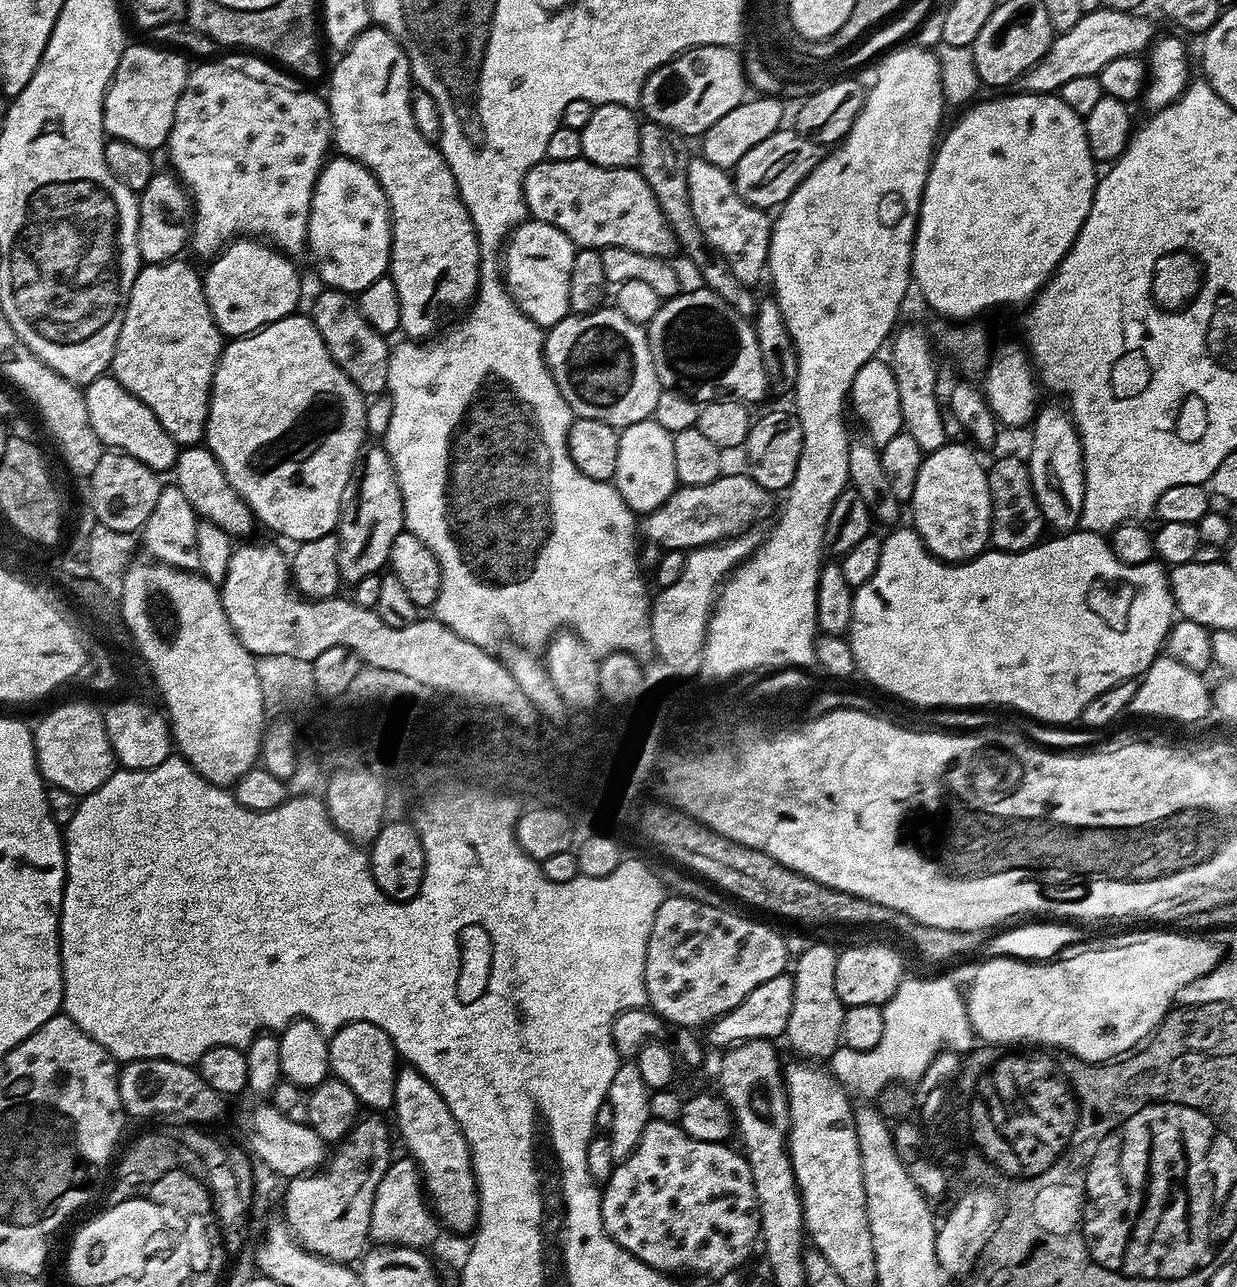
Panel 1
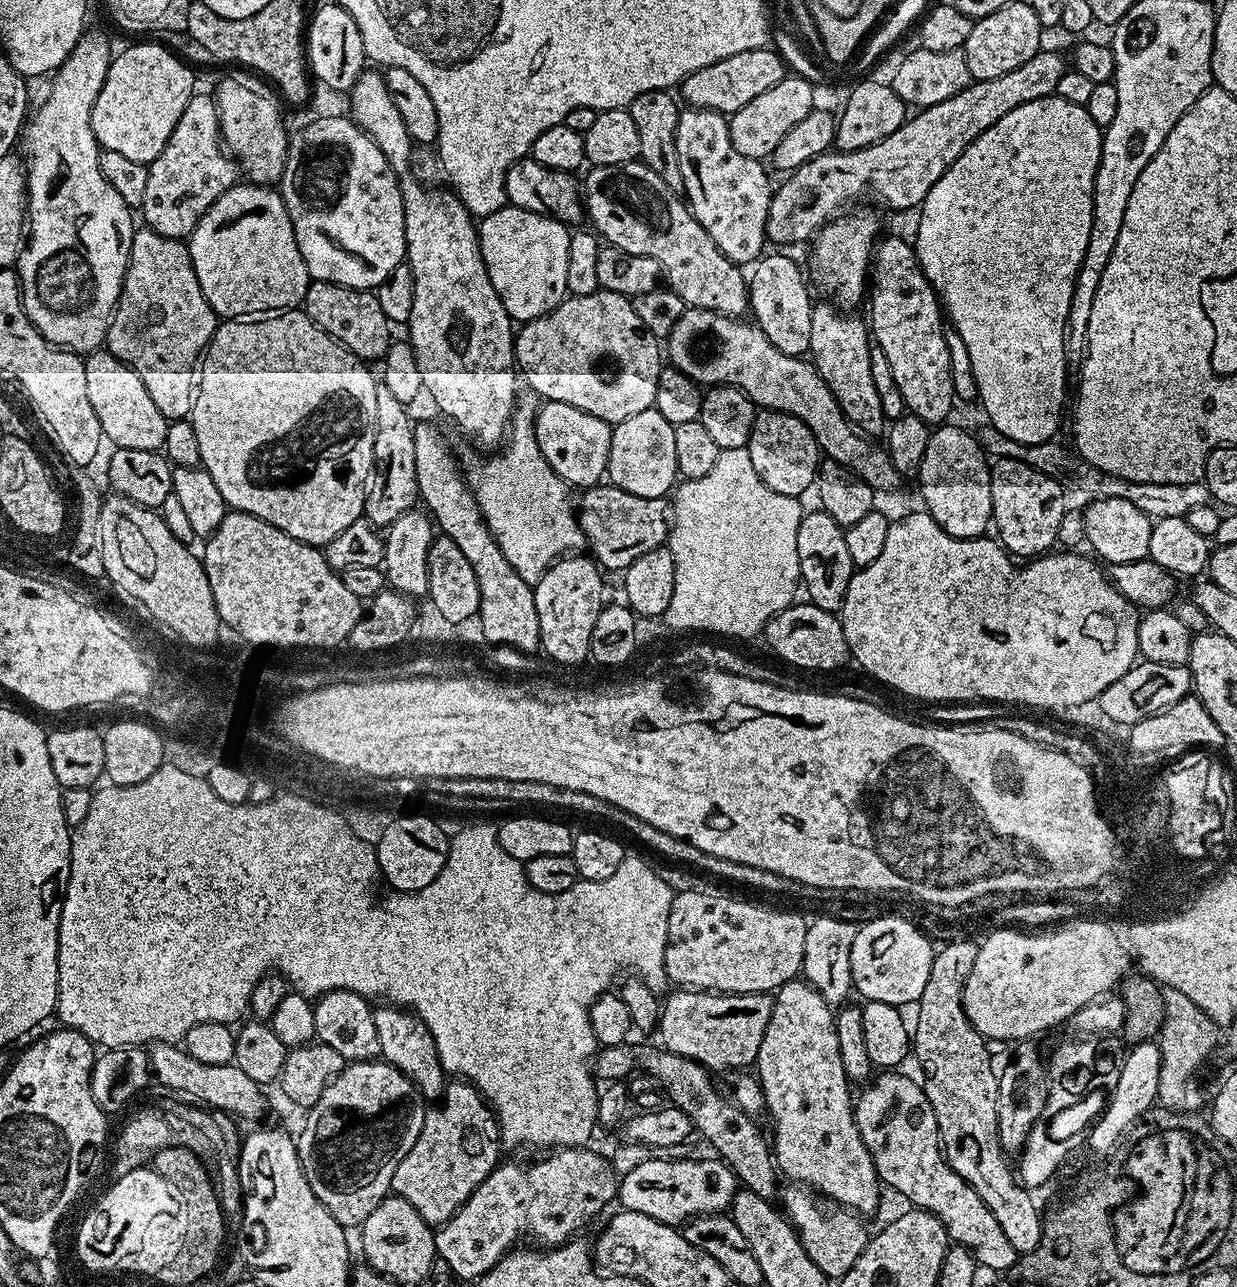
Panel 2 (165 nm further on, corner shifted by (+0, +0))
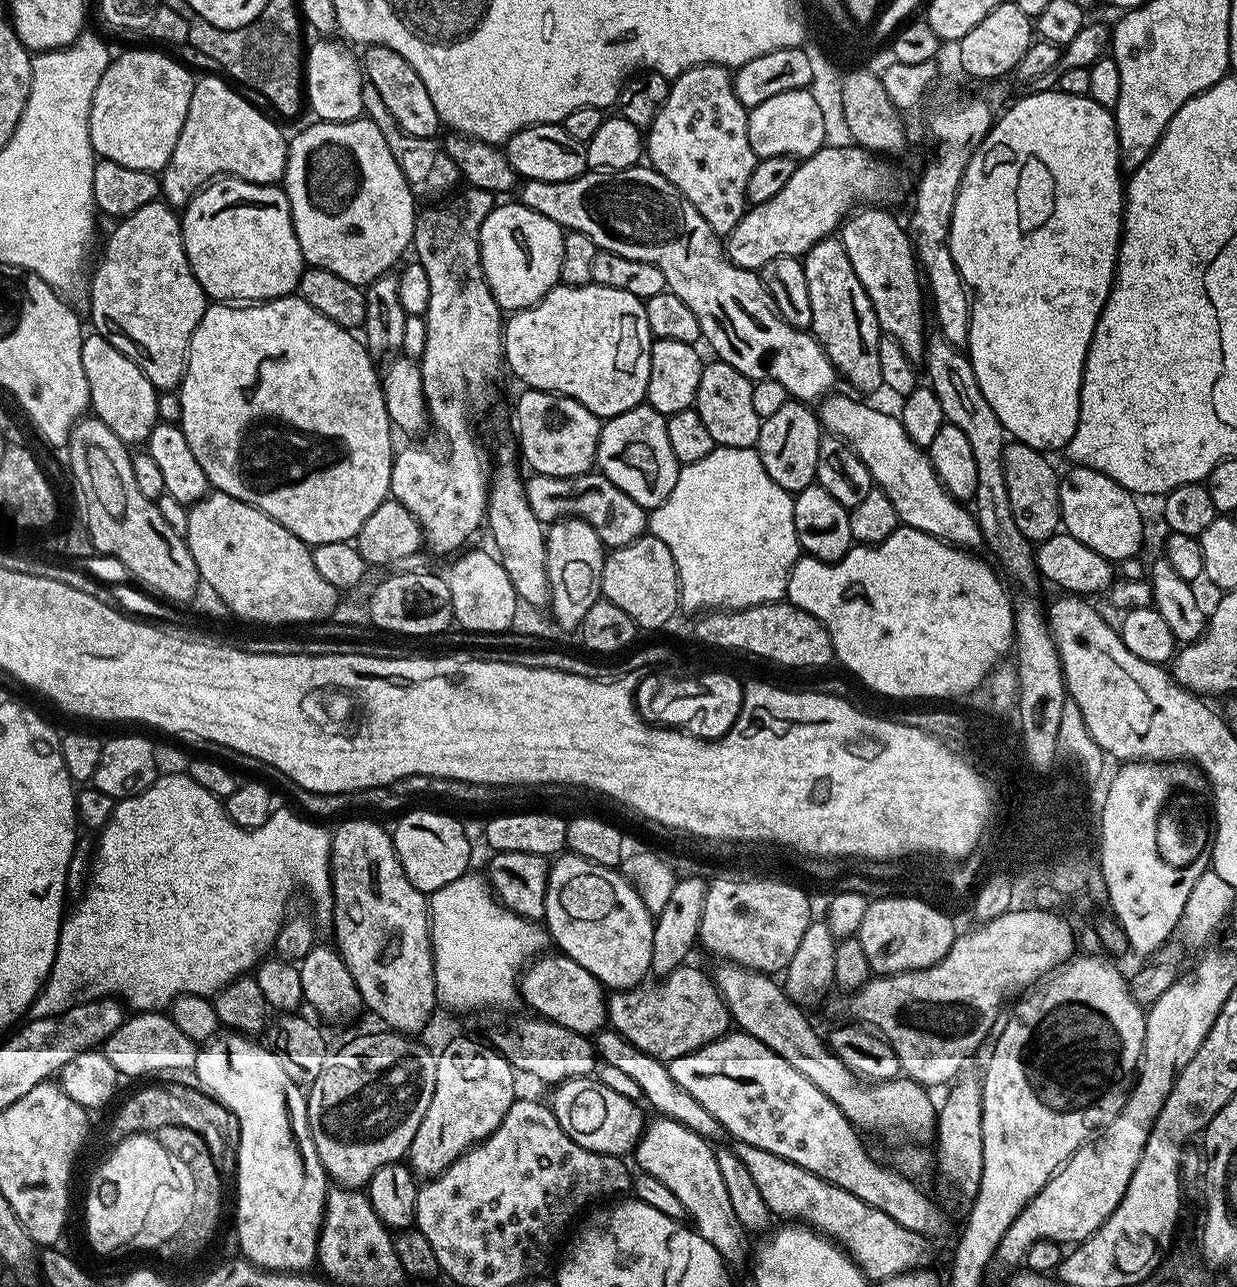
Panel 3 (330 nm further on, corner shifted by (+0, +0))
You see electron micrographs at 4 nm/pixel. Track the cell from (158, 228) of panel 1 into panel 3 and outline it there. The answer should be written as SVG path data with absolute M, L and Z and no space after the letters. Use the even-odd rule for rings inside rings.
M204 74L193 83L190 110L186 110L186 122L182 122L182 134L178 134L178 142L174 142L174 154L170 154L170 162L160 176L163 199L173 208L183 209L205 184L217 178L236 176L240 180L249 180L252 184L279 185L283 181L289 137L284 136L283 130L262 109L255 108L243 96L245 95L243 91L240 93L235 90L240 91L220 74Z

